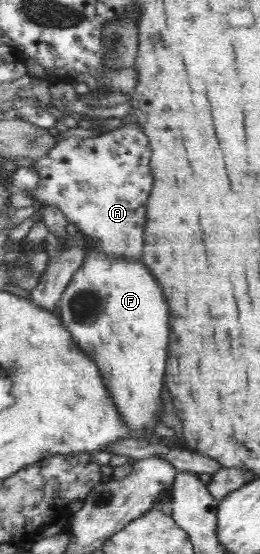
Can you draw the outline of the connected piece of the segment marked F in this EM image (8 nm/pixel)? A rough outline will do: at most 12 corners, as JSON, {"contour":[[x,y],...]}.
{"contour":[[89,251],[58,303],[128,431],[153,429],[168,306],[143,263]]}

